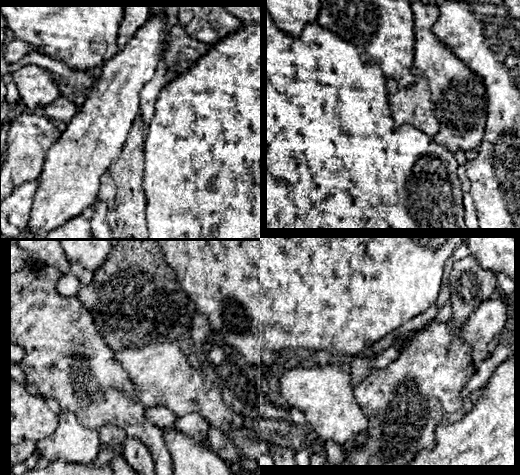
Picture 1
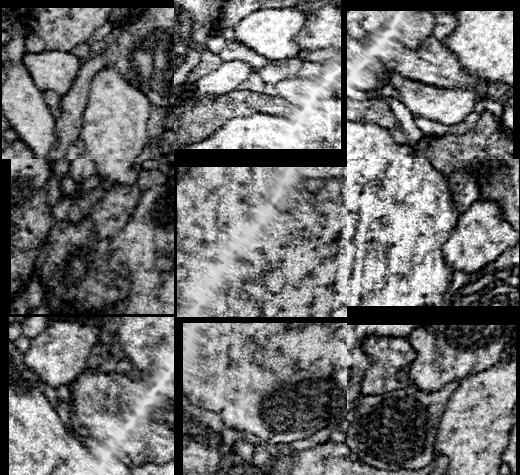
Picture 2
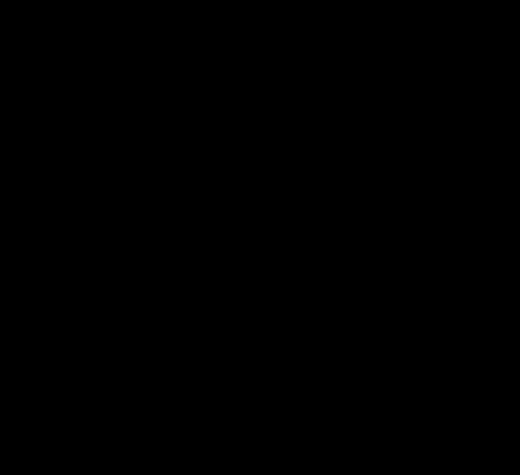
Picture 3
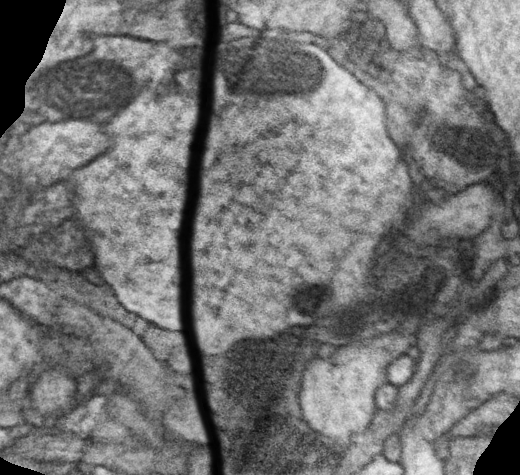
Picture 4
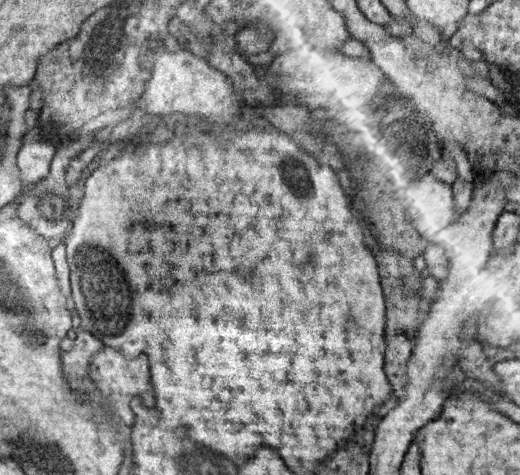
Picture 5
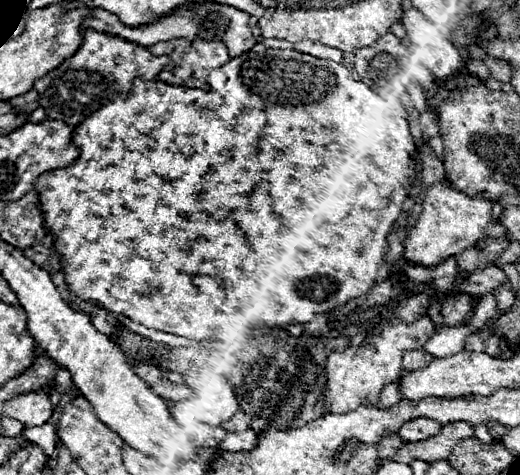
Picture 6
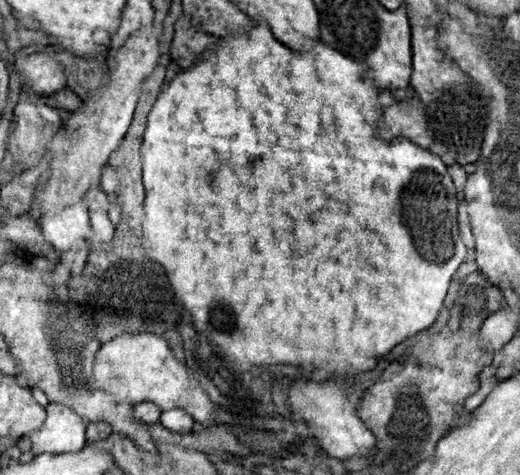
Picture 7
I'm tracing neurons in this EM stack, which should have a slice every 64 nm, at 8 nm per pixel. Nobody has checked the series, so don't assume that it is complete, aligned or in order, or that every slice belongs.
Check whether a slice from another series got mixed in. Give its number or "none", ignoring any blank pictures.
none

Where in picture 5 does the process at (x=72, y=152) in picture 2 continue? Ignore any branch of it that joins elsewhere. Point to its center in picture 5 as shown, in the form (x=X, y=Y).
(x=357, y=50)

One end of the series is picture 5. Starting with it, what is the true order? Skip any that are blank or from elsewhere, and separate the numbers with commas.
5, 6, 1, 7, 4, 2

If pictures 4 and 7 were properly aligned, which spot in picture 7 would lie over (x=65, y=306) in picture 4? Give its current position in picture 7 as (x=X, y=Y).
(x=135, y=56)

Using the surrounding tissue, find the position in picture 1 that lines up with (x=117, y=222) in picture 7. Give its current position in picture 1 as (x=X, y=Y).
(x=117, y=232)

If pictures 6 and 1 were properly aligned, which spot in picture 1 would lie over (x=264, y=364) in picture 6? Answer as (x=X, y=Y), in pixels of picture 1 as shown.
(x=144, y=286)

